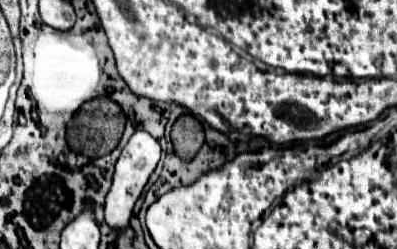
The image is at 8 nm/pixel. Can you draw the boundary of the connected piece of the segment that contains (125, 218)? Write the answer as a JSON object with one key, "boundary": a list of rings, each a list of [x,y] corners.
{"boundary":[[[135,131],[131,135],[129,143],[121,151],[121,157],[117,159],[113,185],[111,185],[111,189],[107,193],[107,199],[105,199],[105,221],[109,223],[109,227],[125,229],[129,225],[133,205],[139,199],[145,183],[149,181],[155,165],[159,163],[159,157],[161,157],[161,145],[159,145],[159,141],[155,137],[151,137],[147,131]]]}

